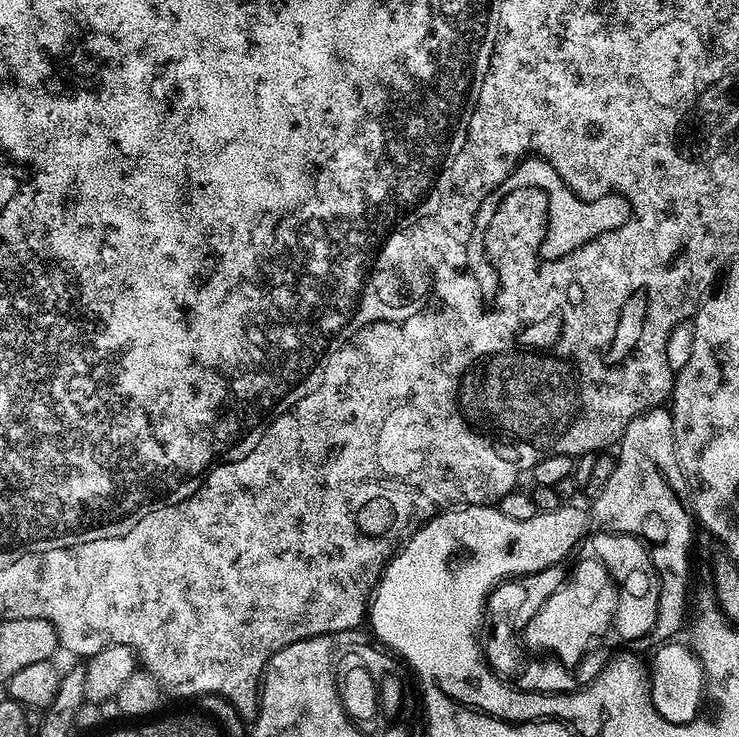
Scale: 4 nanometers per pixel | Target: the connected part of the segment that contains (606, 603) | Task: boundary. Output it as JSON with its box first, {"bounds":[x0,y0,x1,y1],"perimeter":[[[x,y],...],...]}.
{"bounds":[522,558,616,666],"perimeter":[[[589,558],[580,560],[576,565],[571,566],[567,573],[567,579],[560,588],[554,590],[540,610],[530,618],[529,622],[522,629],[522,640],[525,640],[532,648],[541,648],[549,657],[555,658],[563,665],[574,666],[584,660],[584,655],[603,638],[607,632],[611,633],[616,618],[616,584],[612,576],[606,570],[601,560]]]}

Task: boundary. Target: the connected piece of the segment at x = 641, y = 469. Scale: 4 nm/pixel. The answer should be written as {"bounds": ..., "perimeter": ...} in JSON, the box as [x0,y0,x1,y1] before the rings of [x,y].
{"bounds":[590,407,694,568],"perimeter":[[[667,407],[652,408],[644,415],[634,418],[630,426],[626,426],[624,436],[615,453],[613,472],[606,482],[602,494],[590,504],[590,516],[600,523],[599,527],[606,532],[621,532],[627,536],[638,536],[648,545],[652,560],[660,560],[660,568],[668,564],[668,568],[684,568],[684,552],[690,556],[694,552],[692,543],[692,524],[694,516],[686,503],[689,495],[688,481],[684,479],[684,471],[680,468],[678,454],[674,446],[674,422],[672,413]]]}

